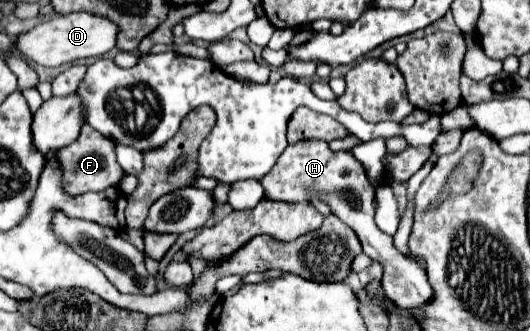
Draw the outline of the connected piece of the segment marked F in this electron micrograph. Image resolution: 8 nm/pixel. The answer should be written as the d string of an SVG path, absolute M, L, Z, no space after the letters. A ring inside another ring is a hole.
M86 124L82 126L80 136L72 144L56 152L56 164L64 168L64 192L68 192L70 196L80 196L86 192L102 192L114 186L116 180L120 180L122 176L122 168L116 162L112 140L108 140L108 136L104 136L102 132L96 132Z

